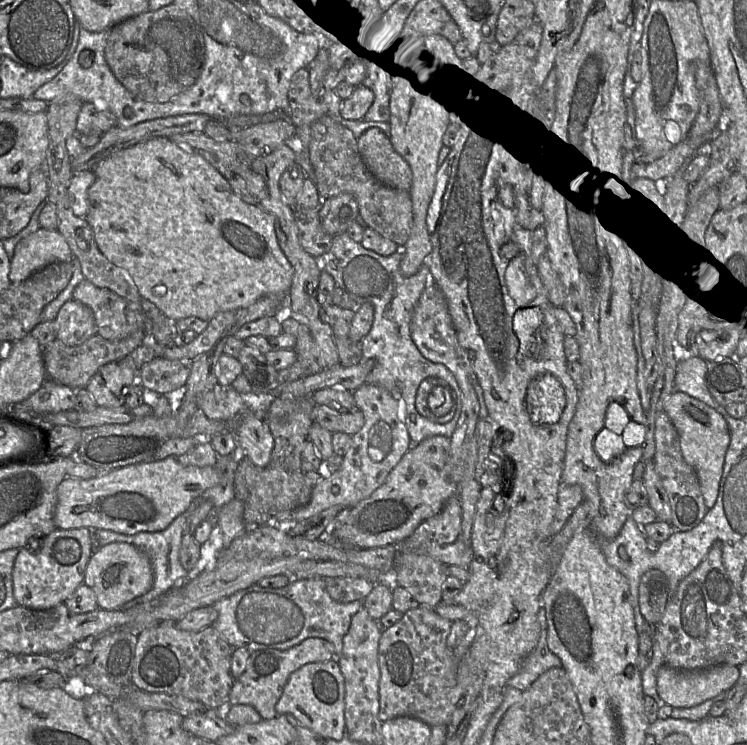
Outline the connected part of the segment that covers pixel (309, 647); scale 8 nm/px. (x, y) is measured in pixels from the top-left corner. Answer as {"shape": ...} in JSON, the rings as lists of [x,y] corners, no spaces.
{"shape":[[[308,638],[287,650],[262,649],[250,653],[244,672],[233,680],[227,706],[250,705],[262,720],[277,716],[275,705],[281,697],[290,675],[300,667],[334,659],[334,646],[321,638]]]}

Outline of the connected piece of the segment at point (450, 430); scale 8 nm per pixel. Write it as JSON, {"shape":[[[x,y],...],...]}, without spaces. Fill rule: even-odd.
{"shape":[[[343,232],[333,236],[329,251],[315,258],[321,270],[327,271],[334,278],[336,286],[344,289],[357,305],[373,305],[373,323],[361,340],[362,358],[374,359],[376,362],[366,377],[366,383],[400,392],[404,401],[403,417],[413,446],[429,437],[450,438],[453,435],[462,410],[462,393],[454,374],[444,364],[425,358],[412,340],[410,322],[421,293],[431,281],[430,270],[426,262],[414,275],[403,276],[400,271],[402,257],[402,250],[382,256],[366,249],[361,242],[354,241],[347,232]],[[428,377],[445,380],[456,392],[456,411],[449,422],[432,422],[416,409],[417,389],[421,381]]]}

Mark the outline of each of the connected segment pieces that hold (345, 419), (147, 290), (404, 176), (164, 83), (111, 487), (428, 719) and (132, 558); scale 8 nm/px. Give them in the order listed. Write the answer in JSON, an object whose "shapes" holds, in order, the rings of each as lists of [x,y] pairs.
{"shapes":[[[[314,405],[311,413],[313,423],[318,423],[328,431],[344,432],[353,436],[364,425],[364,415],[359,409],[350,412],[330,411],[324,406]]],[[[155,137],[108,156],[93,168],[93,172],[95,181],[88,190],[85,218],[94,231],[99,250],[111,263],[131,276],[143,300],[154,304],[171,321],[197,317],[209,322],[218,313],[247,308],[265,296],[286,300],[292,283],[293,267],[279,246],[274,216],[246,189],[233,189],[218,170],[192,149],[181,147],[168,137]]],[[[369,121],[369,128],[358,138],[358,145],[367,166],[380,182],[397,189],[410,190],[412,171],[392,145],[388,122]]],[[[172,3],[112,26],[105,59],[115,78],[134,97],[164,103],[196,82],[205,62],[205,44],[193,18]]],[[[177,457],[131,464],[89,479],[63,480],[57,488],[56,528],[105,529],[122,534],[166,529],[196,497],[220,481],[217,467],[184,466]]],[[[419,607],[407,611],[392,627],[383,629],[378,649],[378,717],[382,723],[397,717],[412,717],[430,727],[451,722],[463,697],[463,686],[457,683],[457,663],[446,644],[451,625],[433,609]]],[[[112,542],[94,550],[86,568],[84,583],[94,591],[98,608],[118,610],[147,593],[153,586],[154,574],[144,552],[128,543]]]]}

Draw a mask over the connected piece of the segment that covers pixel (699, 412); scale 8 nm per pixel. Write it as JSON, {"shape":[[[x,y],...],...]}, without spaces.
{"shape":[[[674,391],[668,397],[663,410],[678,432],[682,455],[696,471],[705,505],[710,510],[718,497],[725,455],[730,443],[728,424],[715,409],[681,391]]]}

